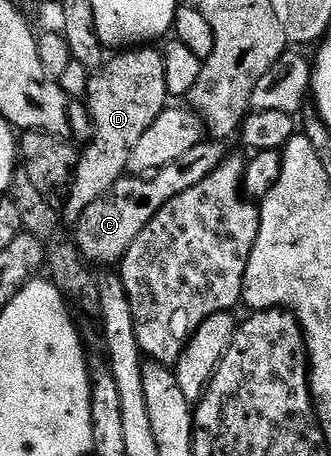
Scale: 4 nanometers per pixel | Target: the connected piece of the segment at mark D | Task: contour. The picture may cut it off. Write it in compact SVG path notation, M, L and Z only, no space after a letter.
M139 45L111 54L91 74L84 106L90 110L88 118L92 124L92 134L81 148L78 166L74 168L74 178L70 180L65 196L66 215L70 221L77 221L84 209L96 201L96 197L100 197L115 181L127 174L128 157L136 141L148 133L148 125L152 125L152 121L156 121L156 117L166 110L168 96L161 50L154 45Z

